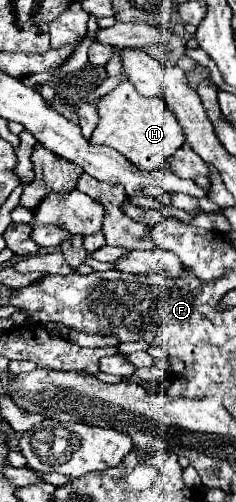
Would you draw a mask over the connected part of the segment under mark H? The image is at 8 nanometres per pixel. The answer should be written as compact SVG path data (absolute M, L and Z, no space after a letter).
M121 82L115 90L111 90L99 102L97 112L99 124L93 130L91 142L115 148L141 170L161 168L163 160L173 156L173 152L177 152L185 144L185 132L175 116L167 110L165 102L161 98L141 96L129 82Z

